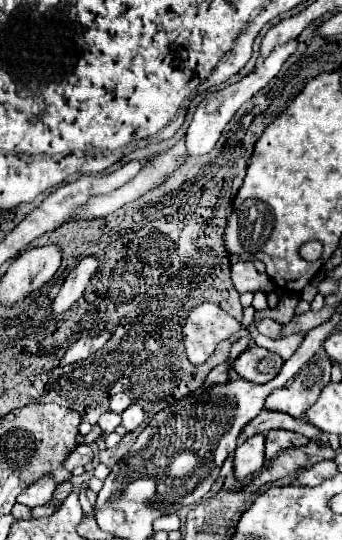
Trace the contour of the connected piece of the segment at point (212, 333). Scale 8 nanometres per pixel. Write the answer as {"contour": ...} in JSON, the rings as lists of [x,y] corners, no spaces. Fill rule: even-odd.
{"contour":[[[213,303],[197,305],[181,329],[183,345],[191,365],[203,365],[219,345],[239,329],[239,323]]]}

